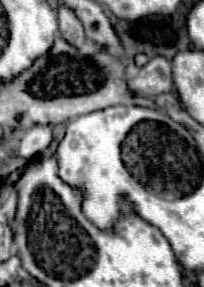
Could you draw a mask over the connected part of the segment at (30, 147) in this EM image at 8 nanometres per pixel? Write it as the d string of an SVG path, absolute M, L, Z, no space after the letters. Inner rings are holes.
M35 124L23 132L23 138L19 144L21 148L17 148L17 154L21 158L35 158L49 146L49 142L51 142L51 126Z

